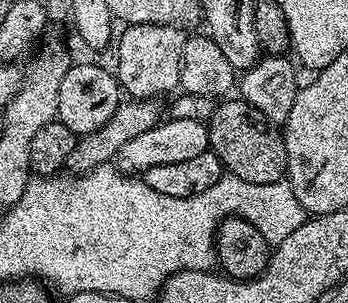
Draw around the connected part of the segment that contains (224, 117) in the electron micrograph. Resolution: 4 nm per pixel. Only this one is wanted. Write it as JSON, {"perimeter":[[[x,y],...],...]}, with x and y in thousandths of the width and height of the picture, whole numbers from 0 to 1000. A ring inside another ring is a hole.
{"perimeter":[[[649,320],[618,350],[598,416],[603,495],[632,518],[641,554],[658,574],[690,584],[690,597],[724,597],[724,611],[805,604],[822,591],[822,449],[790,409],[764,396],[747,360],[713,347],[693,320]]]}

